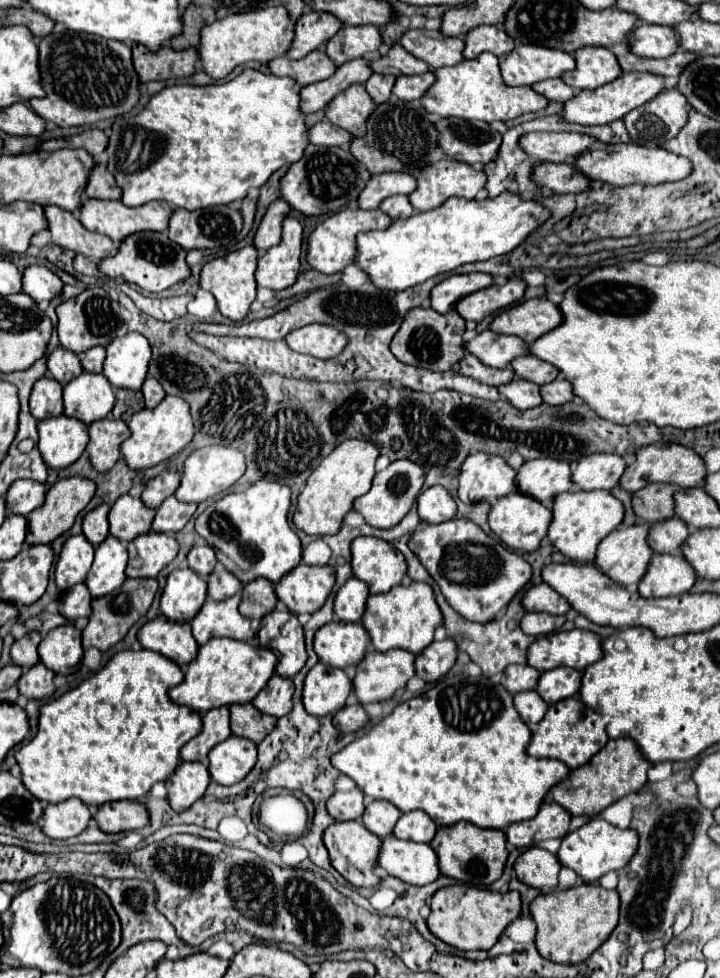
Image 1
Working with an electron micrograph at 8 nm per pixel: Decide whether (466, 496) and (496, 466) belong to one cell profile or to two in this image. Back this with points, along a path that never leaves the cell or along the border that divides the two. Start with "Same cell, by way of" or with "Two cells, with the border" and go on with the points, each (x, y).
Same cell, by way of (464, 495), (472, 469), (484, 472)

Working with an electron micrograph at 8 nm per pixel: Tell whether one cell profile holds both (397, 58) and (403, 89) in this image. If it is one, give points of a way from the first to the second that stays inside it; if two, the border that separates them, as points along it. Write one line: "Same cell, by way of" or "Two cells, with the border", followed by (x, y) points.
Two cells, with the border (396, 78), (400, 78), (403, 76), (423, 75), (424, 73), (427, 73), (431, 70)

